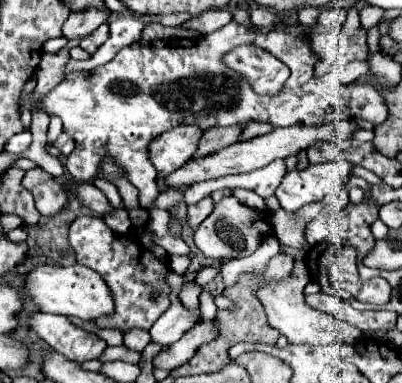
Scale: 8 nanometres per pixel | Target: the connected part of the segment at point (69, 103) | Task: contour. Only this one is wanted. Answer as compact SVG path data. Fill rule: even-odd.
M231 21L201 39L135 41L123 47L109 63L95 67L91 73L69 73L39 101L33 91L27 101L19 97L17 103L19 107L29 105L31 111L39 107L49 117L57 115L63 121L63 133L71 135L75 141L75 148L66 161L69 175L75 181L97 179L103 159L113 159L115 165L123 169L123 175L139 189L141 207L149 209L151 215L149 229L153 239L171 255L187 257L187 243L167 233L169 211L151 207L159 189L155 181L157 171L149 163L149 143L163 131L183 123L211 129L251 121L267 121L275 127L289 127L297 123L319 127L321 123L353 119L359 115L373 125L385 121L385 101L371 83L351 83L341 91L335 91L335 95L323 95L321 81L313 77L315 63L317 57L311 53L309 41L277 31L249 31L247 27ZM241 43L257 43L267 47L271 55L283 55L283 63L291 69L291 77L285 81L281 95L255 95L235 71L221 63L221 55Z

